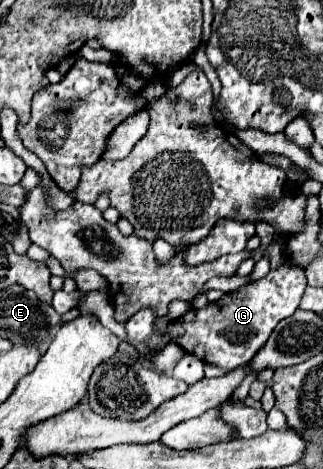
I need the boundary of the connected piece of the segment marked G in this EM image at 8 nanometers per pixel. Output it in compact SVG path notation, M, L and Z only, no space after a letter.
M280 266L276 270L270 270L268 276L264 276L262 280L240 286L234 292L226 292L222 294L220 300L208 302L200 310L190 308L186 316L168 322L164 332L158 330L156 326L158 316L154 316L152 308L138 310L136 316L130 316L130 320L122 322L122 326L126 328L128 340L132 342L146 342L150 348L164 348L166 344L176 342L186 352L196 354L202 362L220 366L224 370L234 370L236 366L246 364L266 344L274 326L282 318L294 314L304 290L306 290L304 270L296 266Z

